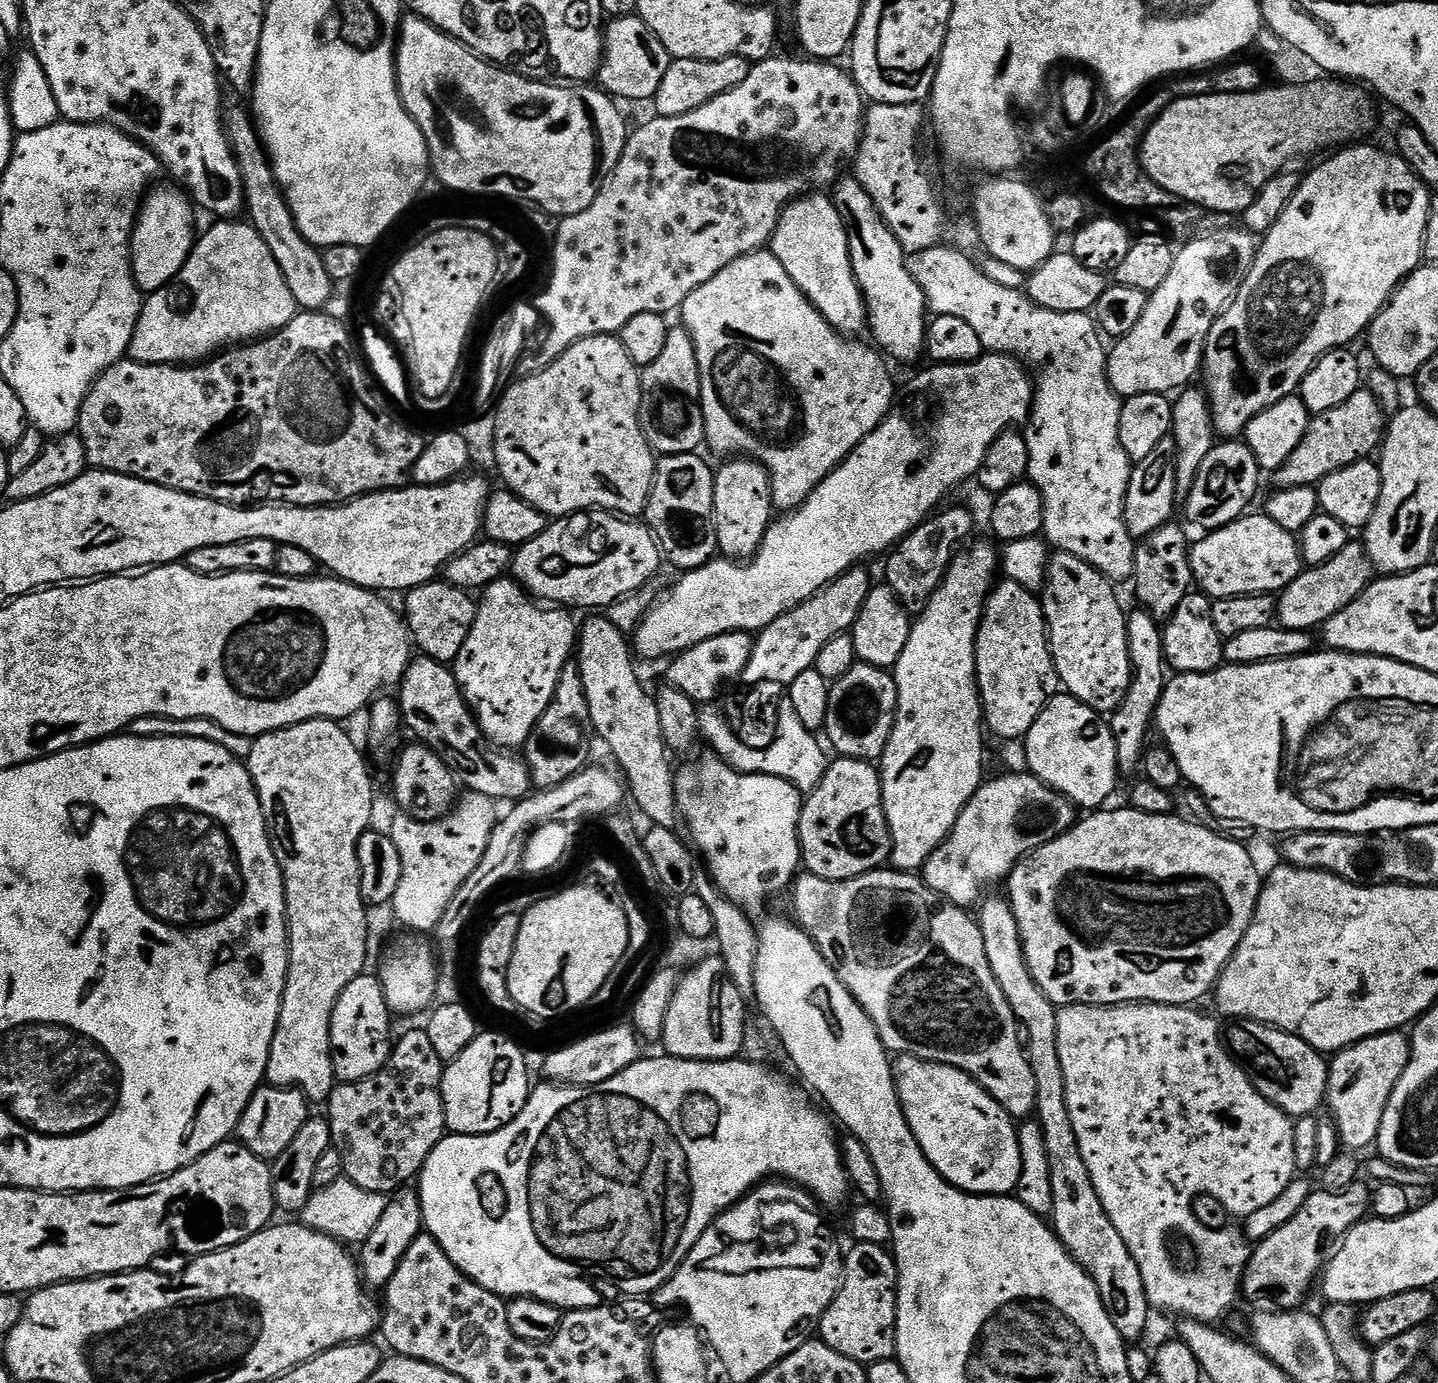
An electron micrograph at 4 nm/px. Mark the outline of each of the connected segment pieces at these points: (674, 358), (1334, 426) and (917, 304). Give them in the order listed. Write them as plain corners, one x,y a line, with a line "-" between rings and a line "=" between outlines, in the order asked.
683,326
669,327
666,347
662,349
660,357
654,358
654,362
643,365
640,373
640,429
653,453
660,456
695,453
699,449
696,447
705,443
704,415
700,409
698,354
694,350
692,335
=
1371,390
1355,392
1342,406
1317,412
1308,421
1308,429
1294,454
1274,473
1276,488
1316,486
1330,474
1359,460
1367,460
1381,447
1386,431
1386,413
1380,399
=
848,174
836,181
834,199
838,214
844,219
844,229
848,231
854,278
868,307
867,331
872,332
876,339
875,347
898,362
923,357
926,352
926,321
930,316
928,303
922,294
922,286
910,278
906,255
898,238
891,232
874,199
870,198
855,175

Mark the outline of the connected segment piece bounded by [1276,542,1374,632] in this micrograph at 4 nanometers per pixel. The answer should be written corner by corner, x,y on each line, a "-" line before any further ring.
1349,542
1333,560
1305,567
1294,578
1294,582
1287,584
1283,592
1279,593
1276,601
1279,627
1303,632
1319,629
1327,620
1334,618
1334,614
1346,610
1354,598
1364,593
1373,576
1374,569
1363,543

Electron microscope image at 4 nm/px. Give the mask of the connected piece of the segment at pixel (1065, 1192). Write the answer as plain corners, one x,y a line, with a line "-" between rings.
985,895
979,901
980,916
978,923
982,942
986,946
986,962
990,962
990,970
994,970
994,978
1016,1016
1016,1023
1026,1026
1030,1033
1030,1042
1026,1046
1026,1055
1030,1062
1030,1070
1034,1070
1034,1090
1036,1091
1035,1123
1040,1125
1046,1138
1046,1159
1050,1161
1050,1186
1054,1189
1054,1206
1050,1217
1051,1227
1056,1236
1064,1243
1064,1249
1076,1259
1094,1278
1104,1302
1104,1308
1110,1314
1114,1326
1125,1342
1136,1342
1148,1328
1148,1312
1150,1305
1146,1298
1146,1290
1142,1286
1142,1274
1138,1274
1138,1266
1118,1230
1114,1230
1114,1222
1106,1214
1102,1206
1102,1198
1098,1198
1098,1190
1094,1190
1094,1182
1090,1182
1090,1170
1086,1170
1086,1162
1082,1162
1082,1150
1078,1150
1078,1134
1074,1134
1074,1122
1070,1122
1070,1110
1066,1106
1066,1080
1062,1078
1062,1060
1058,1058
1058,1008
1042,994
1042,990
1034,982
1024,957
1022,938
1018,930
1018,922
1012,913
1012,906
1003,895

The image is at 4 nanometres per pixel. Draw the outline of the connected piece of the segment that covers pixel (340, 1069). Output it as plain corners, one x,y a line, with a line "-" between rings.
361,974
342,990
334,1006
330,1038
332,1039
332,1065
337,1081
341,1084
356,1084
370,1078
383,1068
392,1052
393,1041
388,1040
392,1032
393,1013
386,1002
384,987
379,975

